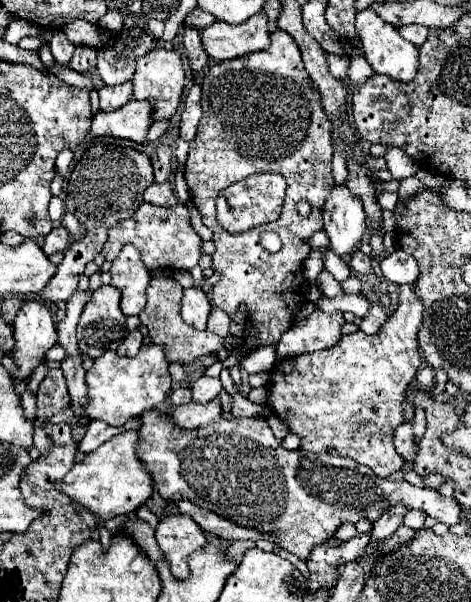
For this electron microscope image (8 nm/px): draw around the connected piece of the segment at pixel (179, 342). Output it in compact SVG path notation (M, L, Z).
M160 276L160 278L152 278L150 286L148 286L148 304L146 308L140 312L140 320L142 324L148 328L150 332L150 340L154 344L162 344L166 360L168 362L180 362L180 364L190 364L194 358L200 358L204 354L210 352L218 352L224 346L224 338L216 336L214 332L200 332L194 330L190 326L184 324L182 316L180 316L180 300L182 300L182 286L168 276Z

